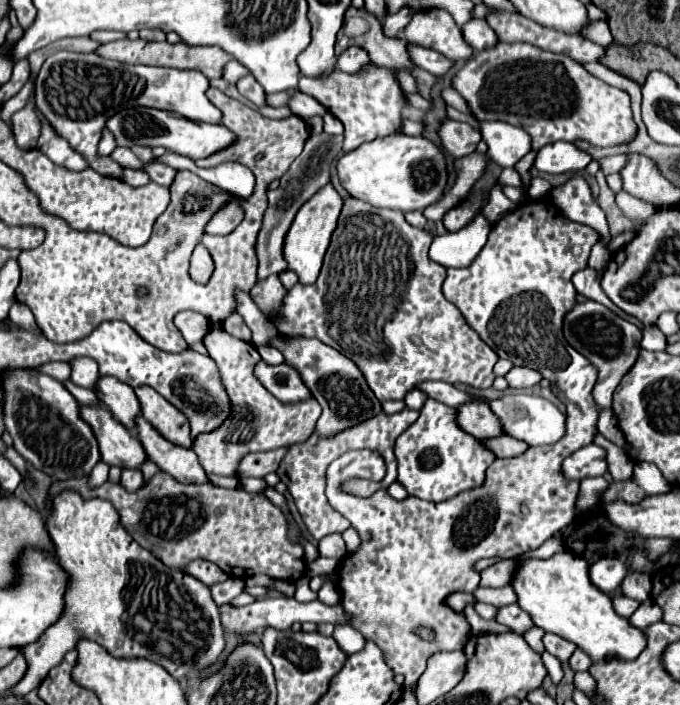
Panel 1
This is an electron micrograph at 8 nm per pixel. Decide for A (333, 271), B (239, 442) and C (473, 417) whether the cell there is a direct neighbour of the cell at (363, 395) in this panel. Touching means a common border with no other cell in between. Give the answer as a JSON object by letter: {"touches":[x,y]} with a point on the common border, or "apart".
{"A":{"touches":[346,357]},"B":{"touches":[320,409]},"C":"apart"}

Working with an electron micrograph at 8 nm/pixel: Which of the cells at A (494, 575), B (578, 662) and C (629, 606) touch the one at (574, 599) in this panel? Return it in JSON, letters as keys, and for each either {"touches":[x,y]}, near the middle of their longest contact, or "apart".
{"A":{"touches":[513,572]},"B":{"touches":[586,653]},"C":{"touches":[615,610]}}

